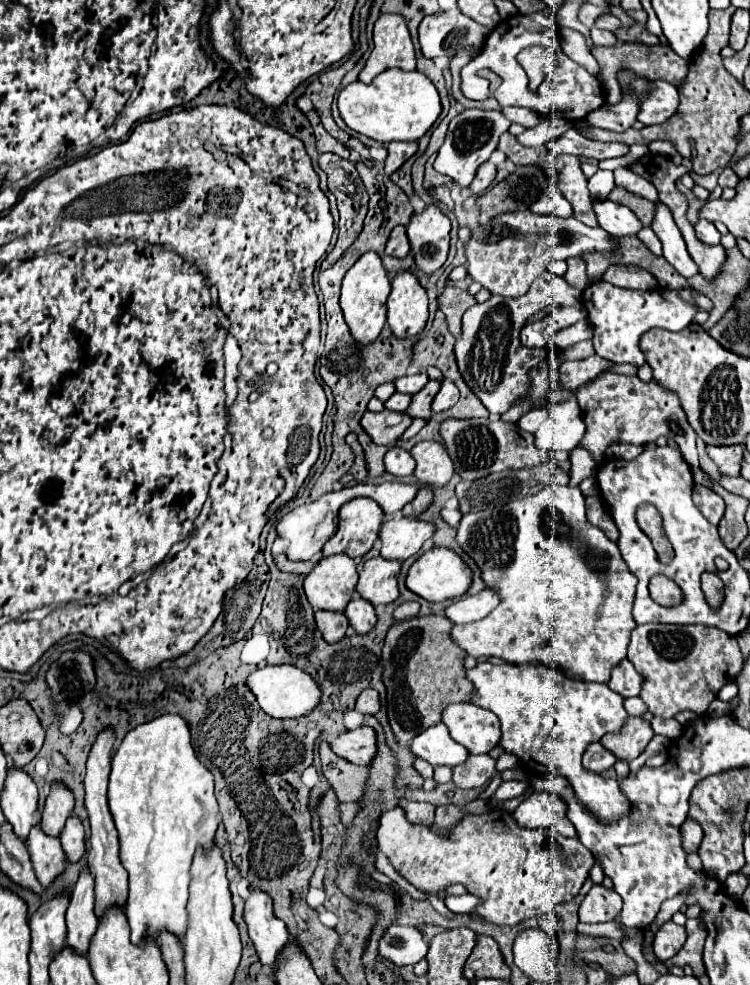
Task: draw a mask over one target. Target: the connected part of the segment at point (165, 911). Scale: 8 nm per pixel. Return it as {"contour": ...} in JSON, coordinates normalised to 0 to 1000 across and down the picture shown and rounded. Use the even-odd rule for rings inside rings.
{"contour":[[[220,724],[164,748],[148,775],[145,821],[159,844],[161,876],[172,884],[167,929],[175,939],[175,955],[185,957],[193,945],[209,953],[217,943],[244,951],[252,880],[263,858],[284,856],[292,819],[284,807],[284,787],[263,771],[241,726]]]}

